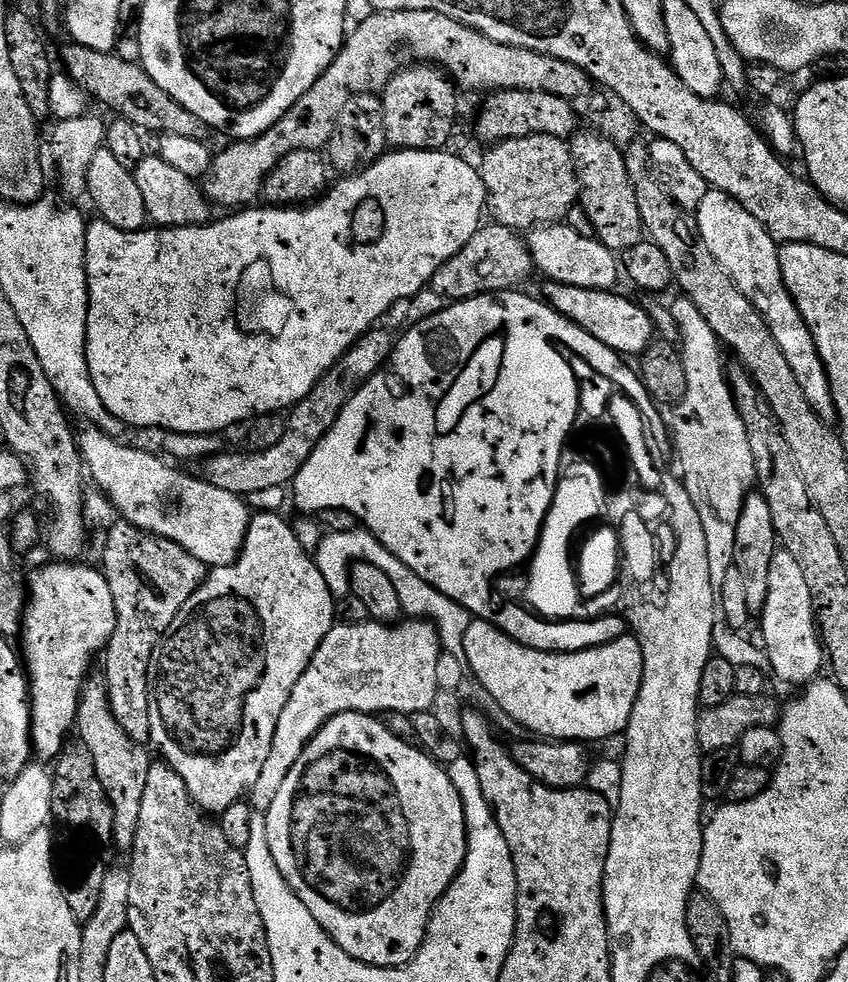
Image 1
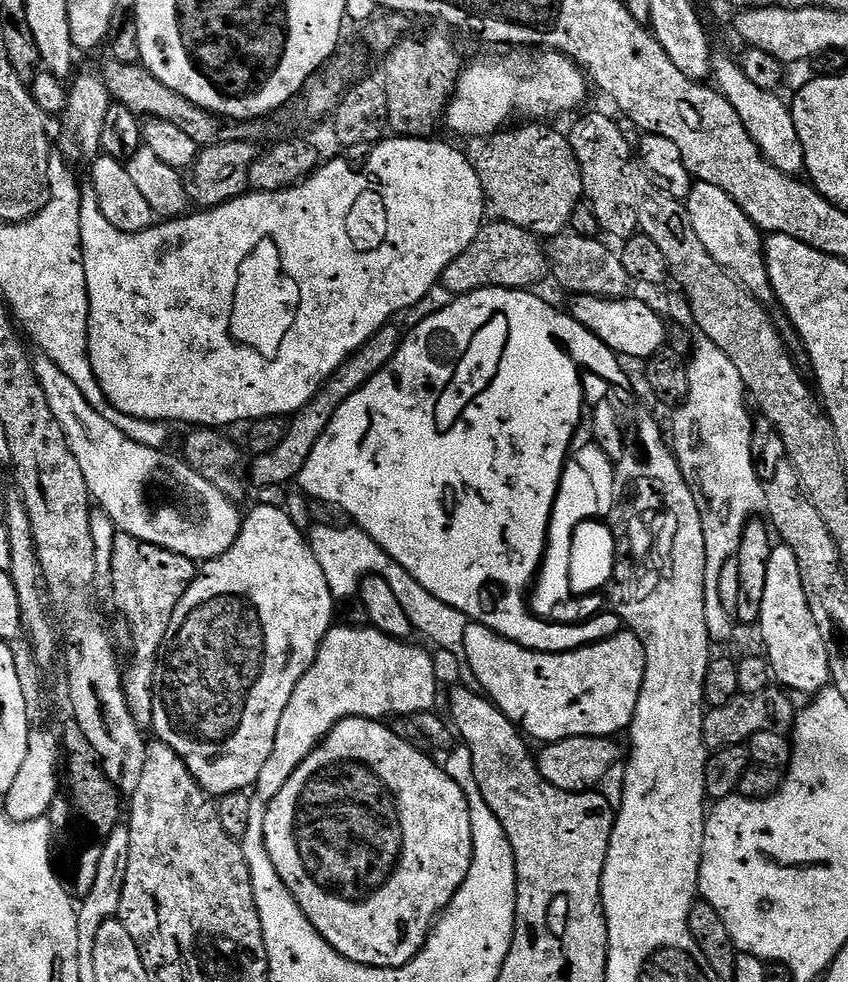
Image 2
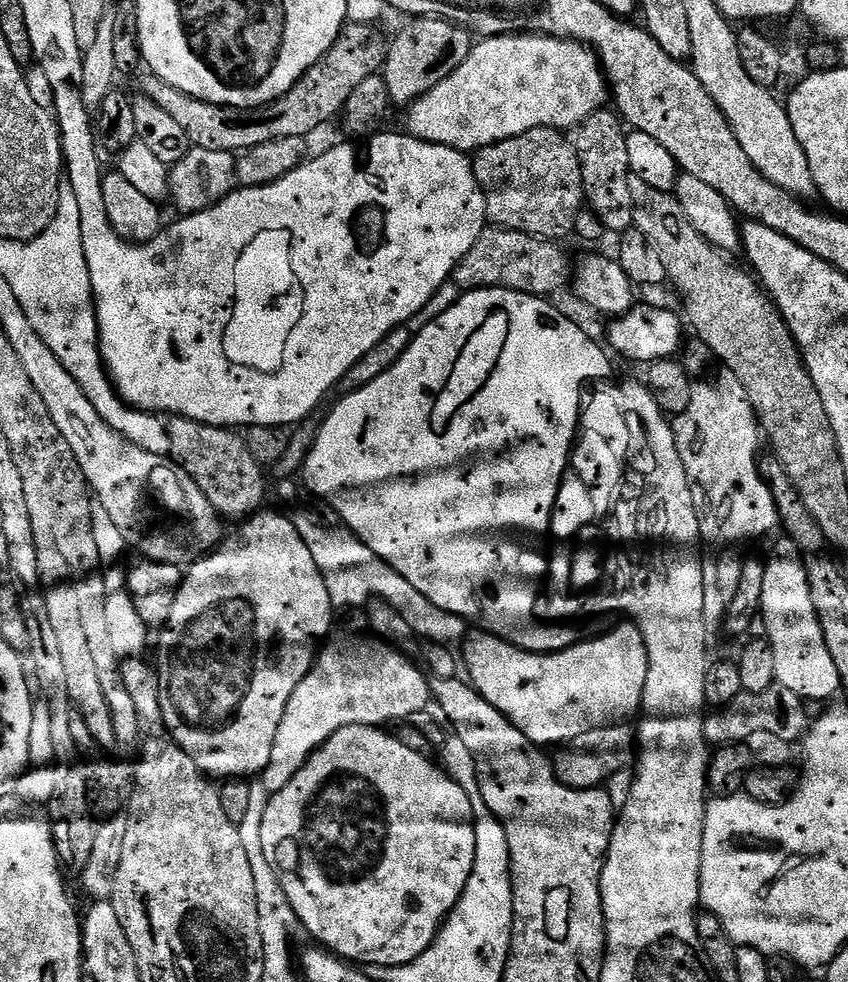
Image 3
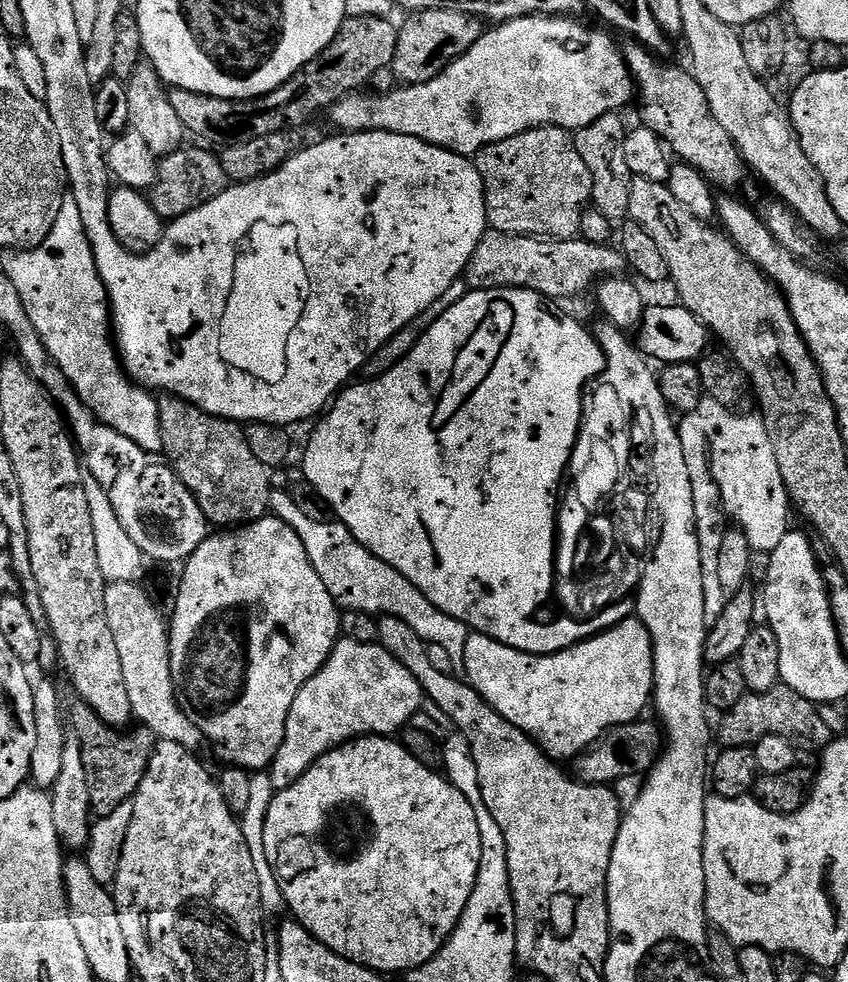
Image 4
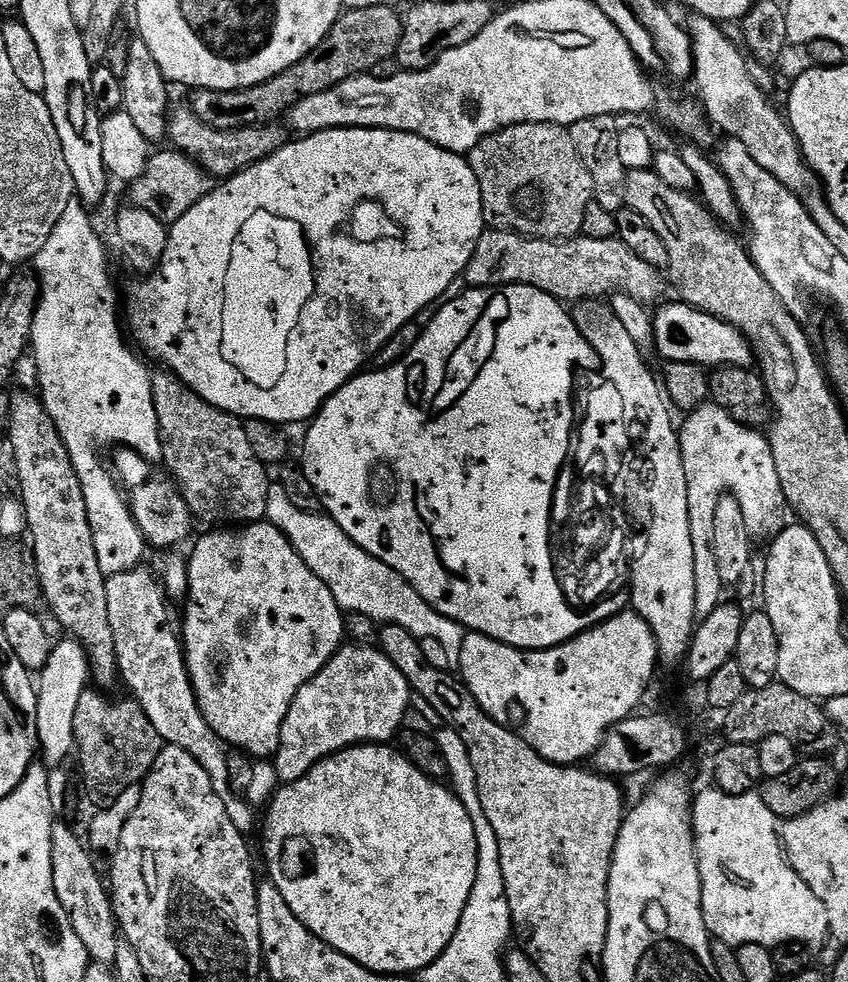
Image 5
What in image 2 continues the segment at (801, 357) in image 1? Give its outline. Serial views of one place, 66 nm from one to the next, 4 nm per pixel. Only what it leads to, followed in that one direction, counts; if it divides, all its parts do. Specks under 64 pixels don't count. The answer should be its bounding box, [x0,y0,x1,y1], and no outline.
[686,182,774,301]

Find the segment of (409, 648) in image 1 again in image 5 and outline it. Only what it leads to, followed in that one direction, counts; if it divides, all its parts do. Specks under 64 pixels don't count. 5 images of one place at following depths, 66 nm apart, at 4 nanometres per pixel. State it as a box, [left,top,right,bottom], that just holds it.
[274,643,414,784]

